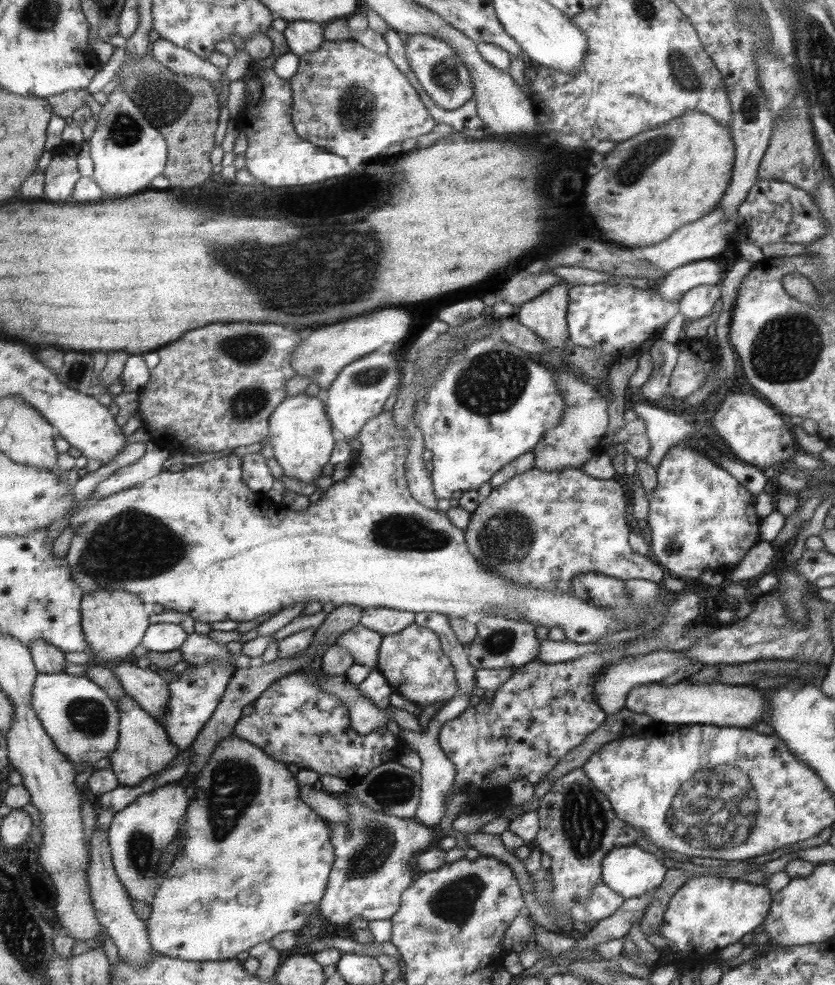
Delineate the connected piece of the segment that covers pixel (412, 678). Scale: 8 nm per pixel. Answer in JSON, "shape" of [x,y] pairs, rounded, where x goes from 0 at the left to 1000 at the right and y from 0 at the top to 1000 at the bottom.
{"shape":[[[497,634],[486,636],[481,643],[457,645],[453,661],[450,680],[460,686],[469,704],[507,719],[510,716],[528,716],[547,705],[545,681],[539,670],[531,663],[526,650],[515,645],[509,637]]]}

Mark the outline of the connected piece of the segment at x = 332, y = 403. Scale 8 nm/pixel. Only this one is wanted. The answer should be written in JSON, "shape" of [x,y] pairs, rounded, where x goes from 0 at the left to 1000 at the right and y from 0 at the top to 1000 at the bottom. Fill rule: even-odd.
{"shape":[[[449,356],[411,372],[392,397],[384,401],[390,408],[395,428],[413,447],[426,445],[437,427],[450,423],[471,394],[478,390],[478,368],[473,357]]]}

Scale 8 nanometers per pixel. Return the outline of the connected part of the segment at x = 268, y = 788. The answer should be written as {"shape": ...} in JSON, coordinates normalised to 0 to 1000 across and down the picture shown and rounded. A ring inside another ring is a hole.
{"shape":[[[279,745],[259,759],[236,791],[234,810],[225,818],[219,840],[212,849],[216,864],[211,874],[219,887],[198,887],[180,917],[182,924],[175,937],[184,964],[229,977],[279,975],[337,946],[362,946],[363,940],[369,938],[368,930],[377,924],[377,918],[389,906],[400,873],[400,860],[395,856],[392,835],[362,813],[359,800],[344,776],[325,770],[317,761],[297,751]],[[229,848],[257,853],[260,867],[253,879],[257,883],[236,883],[236,887],[224,887],[226,875],[216,869],[222,865]],[[291,906],[303,910],[308,908],[308,918],[289,918],[286,910]]]}

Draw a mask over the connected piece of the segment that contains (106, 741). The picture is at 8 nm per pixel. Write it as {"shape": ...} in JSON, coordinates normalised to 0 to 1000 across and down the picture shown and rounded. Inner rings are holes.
{"shape":[[[47,683],[38,702],[37,714],[44,729],[90,778],[102,775],[99,789],[113,783],[116,772],[131,770],[137,763],[144,748],[145,724],[133,707],[128,706],[127,701],[119,697],[111,689],[79,683]]]}

